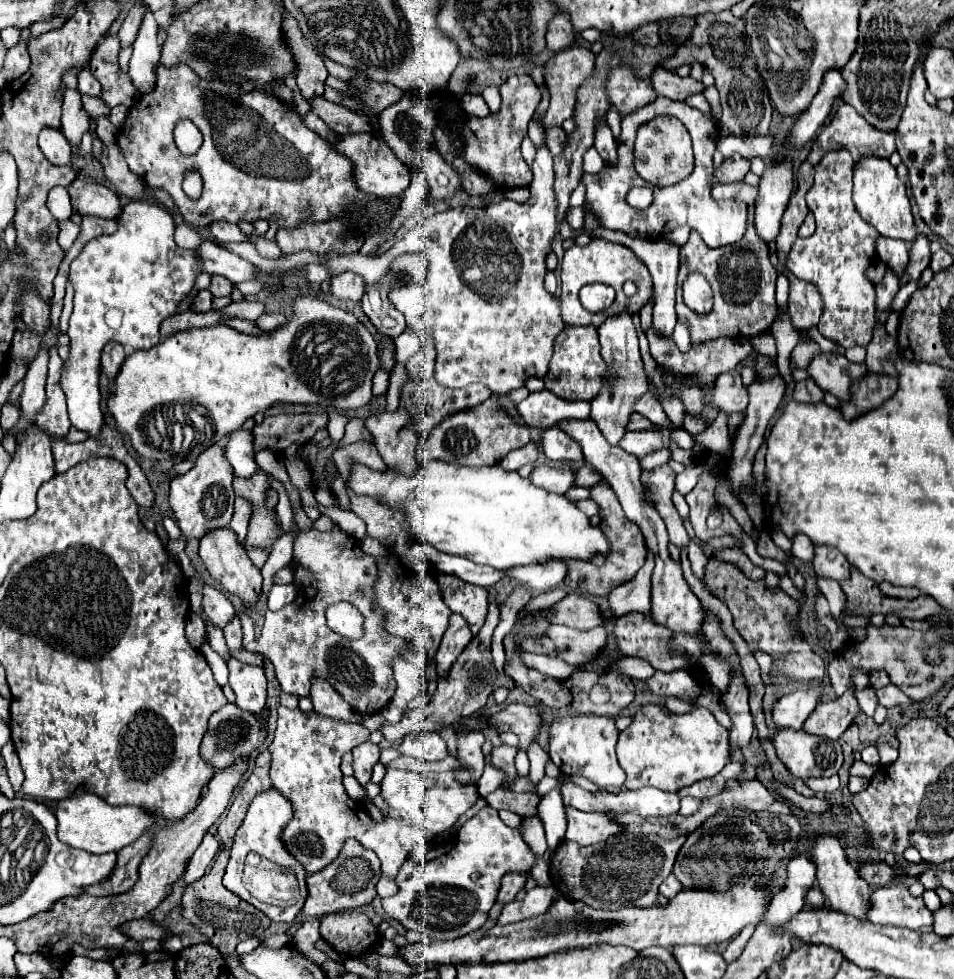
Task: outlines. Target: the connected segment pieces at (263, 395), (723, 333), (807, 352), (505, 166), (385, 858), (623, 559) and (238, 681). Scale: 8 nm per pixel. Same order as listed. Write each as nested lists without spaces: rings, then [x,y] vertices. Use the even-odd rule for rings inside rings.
[[[296,295],[292,317],[276,331],[246,335],[230,329],[226,325],[204,327],[204,329],[188,329],[178,331],[176,335],[166,337],[150,351],[134,351],[126,357],[118,377],[114,379],[116,391],[108,399],[108,411],[116,419],[116,427],[130,435],[132,447],[148,457],[148,439],[140,431],[142,415],[152,413],[146,419],[148,437],[152,439],[168,439],[166,435],[166,411],[160,405],[168,403],[200,403],[208,409],[210,421],[214,421],[214,437],[222,439],[228,433],[240,429],[248,419],[256,413],[266,411],[272,405],[324,405],[334,407],[338,411],[360,409],[372,399],[372,377],[380,369],[378,361],[378,345],[372,333],[348,311],[330,305],[328,301],[318,301],[306,295]]]
[[[742,182],[728,185],[717,184],[712,189],[712,197],[715,200],[727,198],[727,190],[733,190],[734,196],[746,198],[748,205],[748,221],[746,235],[738,245],[722,247],[722,249],[710,249],[704,245],[702,237],[692,231],[688,243],[680,249],[680,271],[678,271],[678,291],[676,291],[675,310],[678,322],[688,323],[690,339],[694,345],[706,343],[718,337],[738,337],[742,327],[750,327],[750,319],[758,319],[760,313],[748,313],[748,311],[760,311],[766,303],[776,303],[776,269],[772,267],[768,259],[768,245],[756,235],[753,226],[755,198],[758,195],[758,188]],[[690,271],[702,273],[714,291],[714,309],[710,315],[699,316],[684,305],[683,297],[680,297],[682,281]]]
[[[804,341],[804,343],[796,345],[792,353],[794,353],[792,357],[794,357],[798,369],[806,369],[808,363],[810,363],[810,359],[812,359],[812,355],[820,355],[820,347],[814,341],[808,341],[808,343]]]
[[[514,75],[502,87],[502,109],[496,115],[488,115],[484,119],[466,117],[458,103],[442,103],[440,119],[452,123],[458,129],[458,137],[464,141],[462,157],[484,171],[500,189],[514,189],[514,187],[528,187],[532,183],[532,171],[520,155],[520,143],[526,137],[528,121],[532,119],[542,95],[530,75]]]
[[[278,707],[278,723],[270,745],[270,779],[294,809],[292,821],[282,831],[284,845],[308,873],[322,871],[330,865],[338,857],[344,841],[350,837],[376,851],[382,865],[388,869],[394,867],[392,871],[396,873],[408,859],[410,825],[400,817],[388,817],[386,823],[374,823],[366,809],[346,795],[342,785],[340,757],[368,741],[368,737],[370,731],[364,725],[344,721],[336,723],[334,719],[326,719],[314,711],[302,713],[300,709]]]
[[[606,481],[598,483],[596,487],[592,487],[590,493],[592,493],[592,499],[600,505],[600,515],[602,515],[600,527],[602,527],[604,535],[608,537],[608,541],[612,545],[612,553],[608,555],[606,563],[600,565],[600,567],[594,565],[594,563],[568,563],[568,575],[566,575],[564,585],[568,589],[580,591],[580,593],[588,593],[588,595],[608,595],[614,587],[630,581],[636,575],[636,571],[646,561],[648,547],[644,543],[644,537],[642,537],[640,529],[624,517],[624,511],[622,511],[614,491],[608,487]]]
[[[228,659],[230,687],[236,693],[236,705],[248,713],[260,713],[266,705],[266,677],[262,667],[250,667]]]

